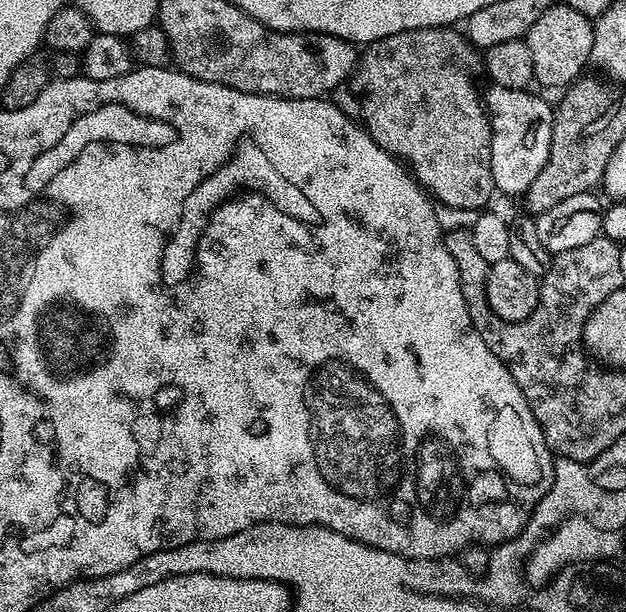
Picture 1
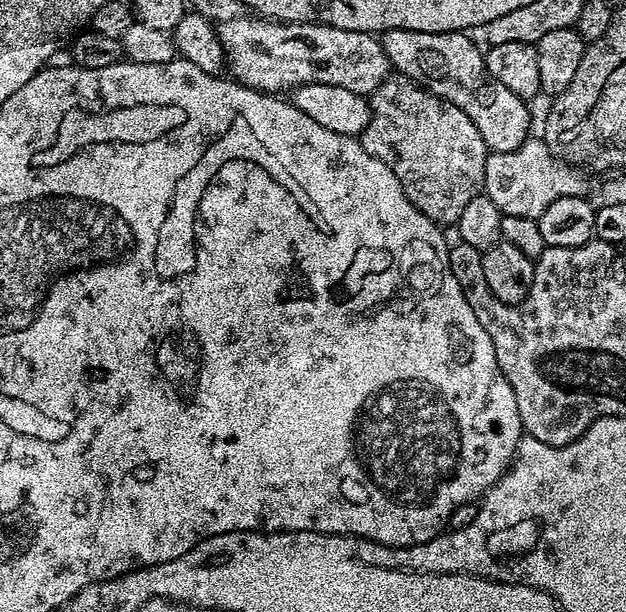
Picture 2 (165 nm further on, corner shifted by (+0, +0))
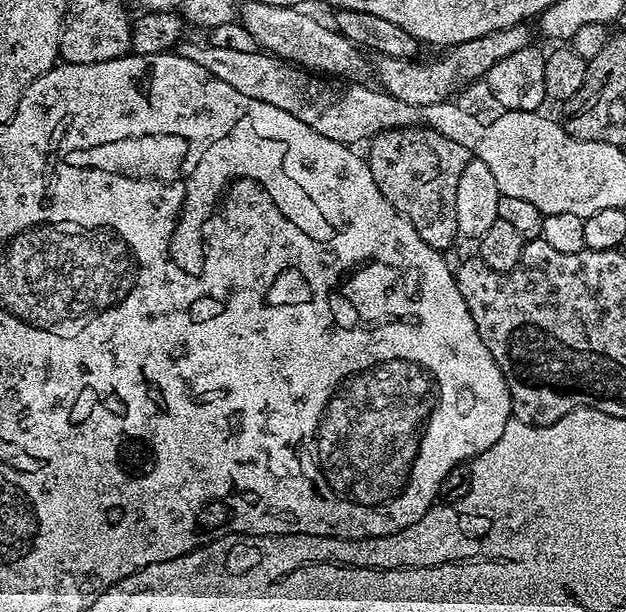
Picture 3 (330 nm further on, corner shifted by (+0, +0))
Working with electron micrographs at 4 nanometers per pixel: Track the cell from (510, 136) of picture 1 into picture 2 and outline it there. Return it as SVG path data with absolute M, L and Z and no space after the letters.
M390 30L379 37L379 42L389 65L397 73L409 76L426 91L454 102L478 126L478 134L482 134L489 153L518 150L530 138L532 112L528 108L531 107L486 70L482 48L468 36L471 35L464 32Z

